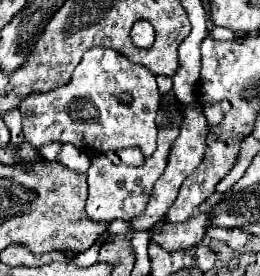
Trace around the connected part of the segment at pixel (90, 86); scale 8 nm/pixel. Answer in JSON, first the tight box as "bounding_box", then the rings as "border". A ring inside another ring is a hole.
{"bounding_box":[18,47,160,157],"border":[[[94,47],[84,53],[80,65],[72,73],[72,79],[64,87],[58,87],[48,93],[32,93],[20,103],[18,109],[22,113],[22,135],[36,149],[40,149],[46,143],[70,143],[82,151],[88,151],[88,155],[104,155],[114,149],[138,147],[144,157],[150,157],[156,149],[158,107],[160,107],[160,91],[156,85],[156,75],[152,75],[146,67],[130,63],[118,51]],[[124,95],[130,95],[132,101],[124,103],[122,101]]]}

